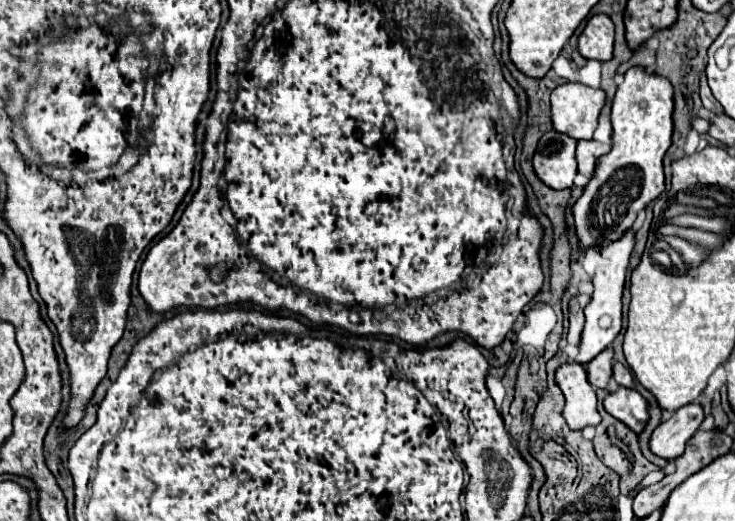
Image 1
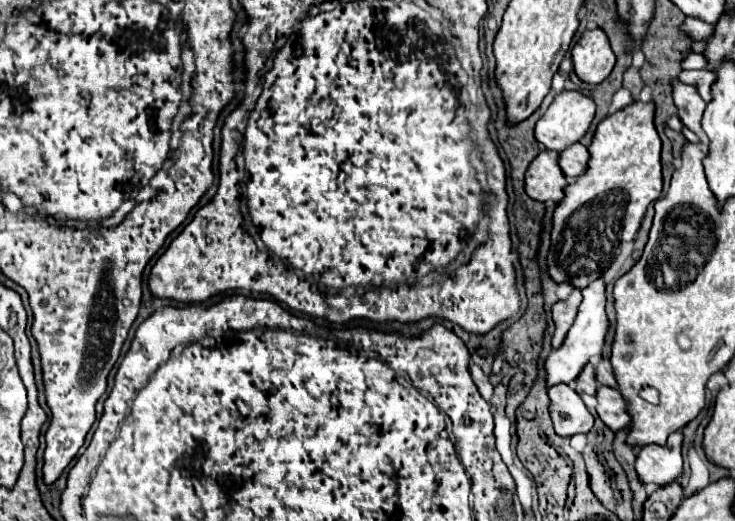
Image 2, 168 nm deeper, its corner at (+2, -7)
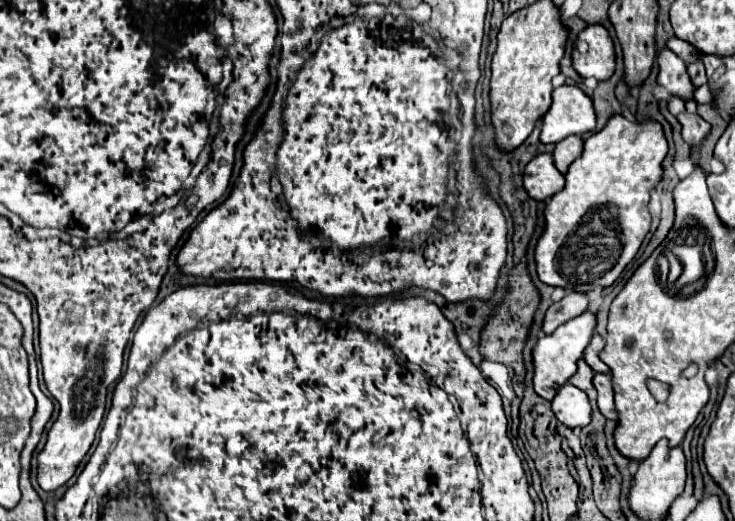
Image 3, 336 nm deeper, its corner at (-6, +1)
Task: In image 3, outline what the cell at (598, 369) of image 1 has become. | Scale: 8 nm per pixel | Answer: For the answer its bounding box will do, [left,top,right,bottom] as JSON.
[568,360,594,390]

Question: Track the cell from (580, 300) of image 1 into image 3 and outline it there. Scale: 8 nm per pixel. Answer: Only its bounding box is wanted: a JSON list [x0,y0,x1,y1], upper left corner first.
[542,292,588,334]

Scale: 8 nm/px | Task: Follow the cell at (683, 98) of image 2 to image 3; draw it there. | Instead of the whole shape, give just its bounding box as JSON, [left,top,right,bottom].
[656,48,696,100]

